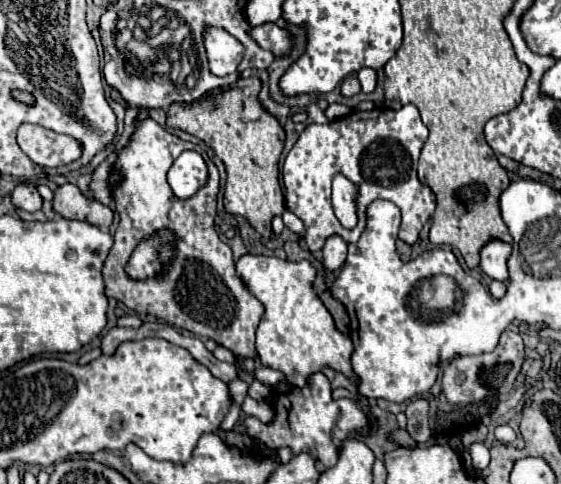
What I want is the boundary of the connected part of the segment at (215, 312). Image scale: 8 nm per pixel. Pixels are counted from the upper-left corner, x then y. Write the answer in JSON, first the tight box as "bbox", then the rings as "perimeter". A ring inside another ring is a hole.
{"bbox":[103,116,265,362],"perimeter":[[[143,116],[137,132],[131,138],[131,144],[121,150],[115,168],[123,174],[123,184],[113,190],[121,222],[115,232],[115,244],[103,266],[105,296],[123,302],[135,312],[145,312],[155,318],[163,318],[171,326],[207,336],[219,346],[227,348],[237,358],[237,362],[243,362],[245,358],[257,358],[255,330],[263,318],[265,308],[261,302],[257,302],[257,298],[253,298],[253,294],[249,294],[247,286],[237,276],[233,252],[223,240],[219,240],[215,232],[213,220],[219,192],[217,166],[201,146],[169,134],[155,120]],[[185,150],[195,150],[205,158],[209,166],[209,184],[193,198],[179,200],[167,184],[167,170]],[[159,230],[169,230],[175,236],[173,260],[165,266],[165,276],[151,280],[129,278],[125,266],[133,250],[139,246],[139,242]]]}

